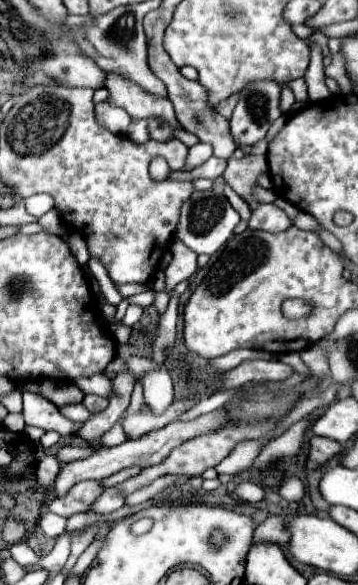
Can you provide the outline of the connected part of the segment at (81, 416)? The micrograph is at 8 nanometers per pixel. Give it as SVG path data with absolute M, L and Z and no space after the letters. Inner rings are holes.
M76 403L76 405L70 405L70 407L62 407L60 411L62 411L62 415L66 415L68 419L76 419L76 421L80 421L80 423L84 423L84 421L88 421L88 419L94 417L82 403Z

